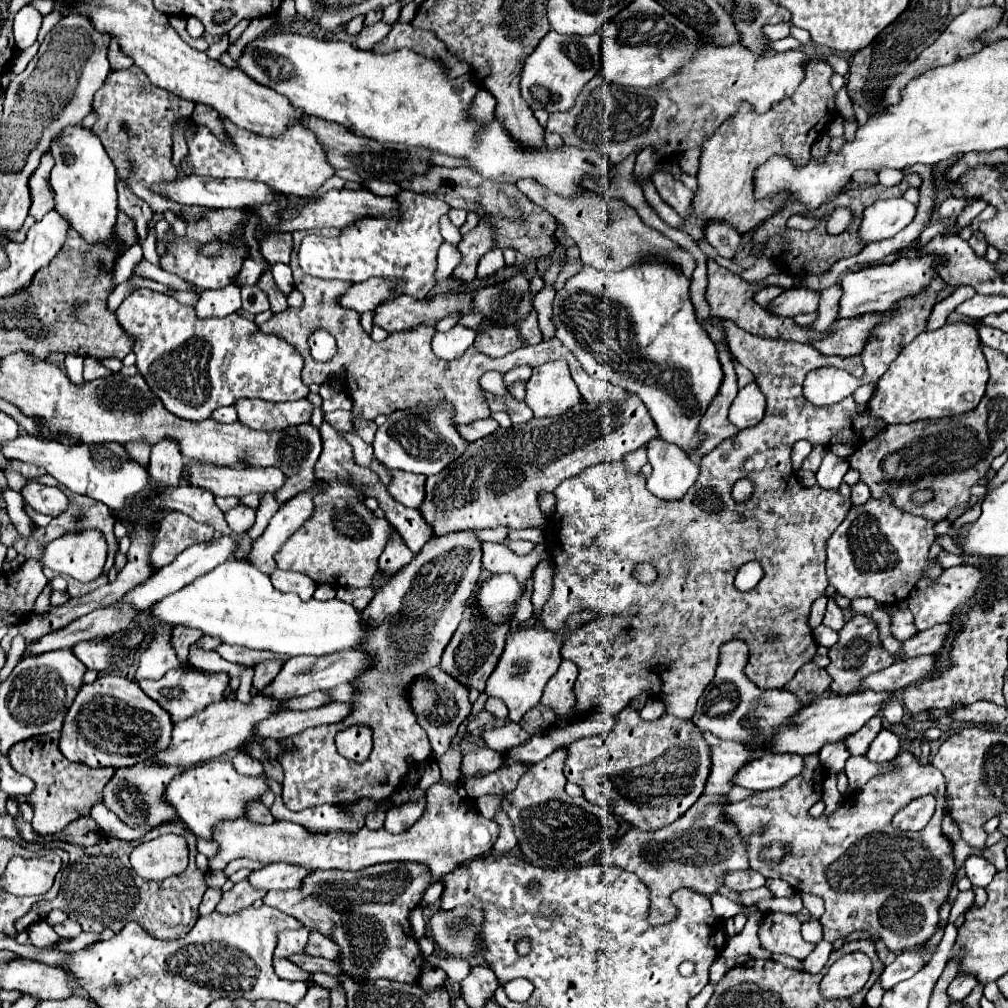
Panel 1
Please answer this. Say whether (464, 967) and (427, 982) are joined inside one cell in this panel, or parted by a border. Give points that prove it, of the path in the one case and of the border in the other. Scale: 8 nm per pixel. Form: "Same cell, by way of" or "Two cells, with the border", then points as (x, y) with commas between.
Two cells, with the border (433, 968), (443, 969), (446, 972), (447, 977)

